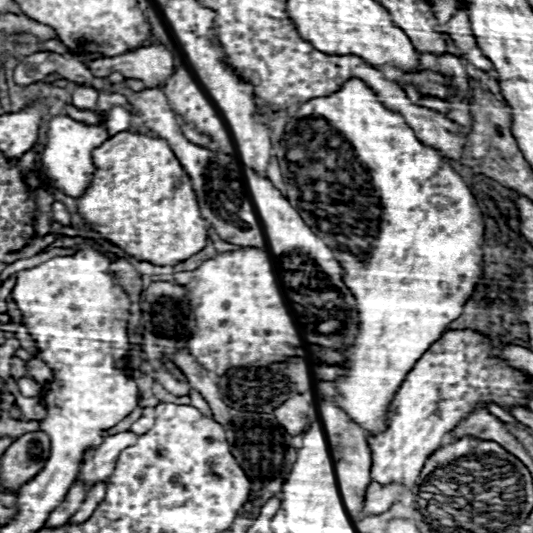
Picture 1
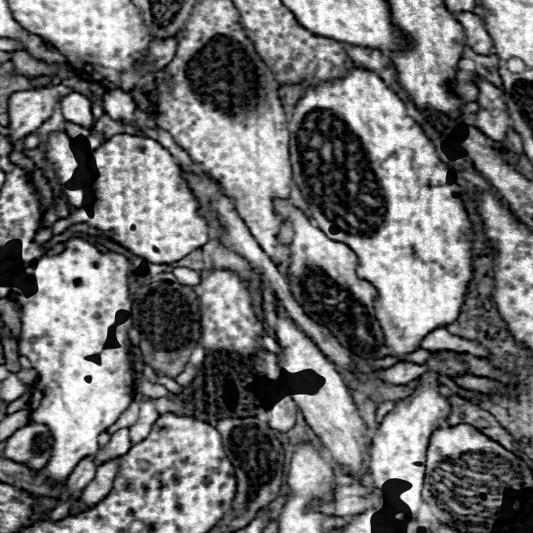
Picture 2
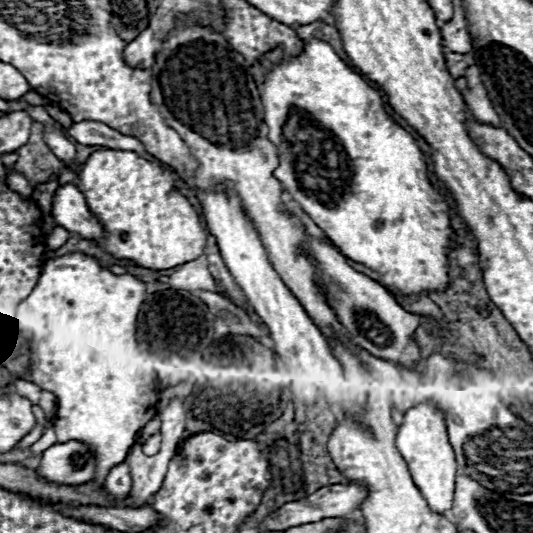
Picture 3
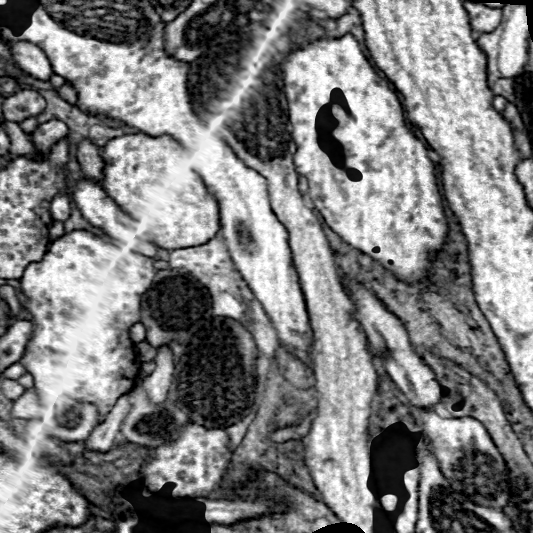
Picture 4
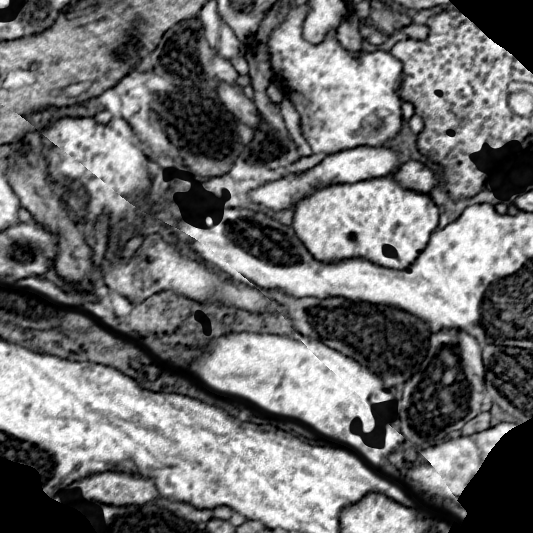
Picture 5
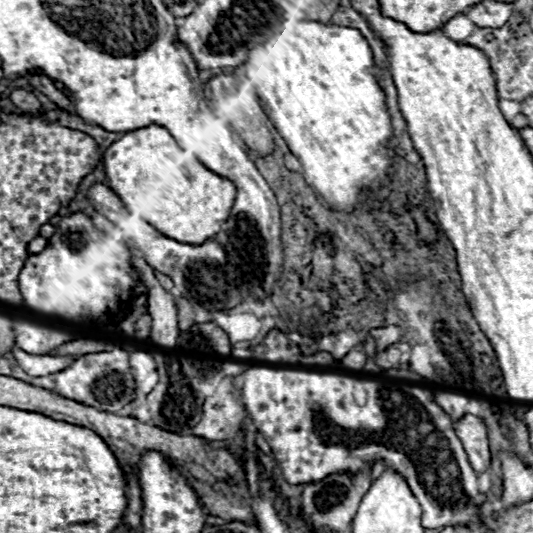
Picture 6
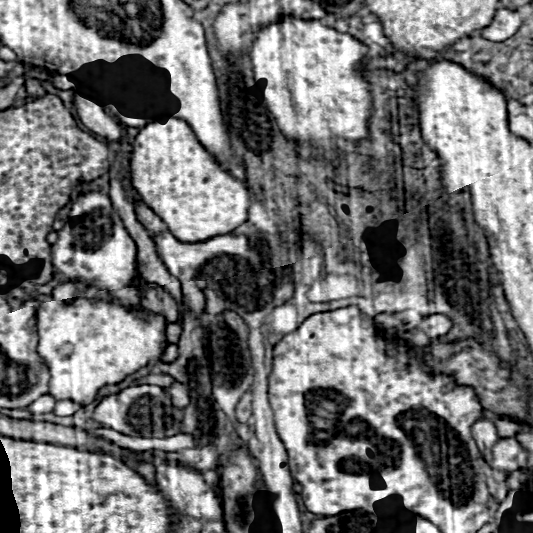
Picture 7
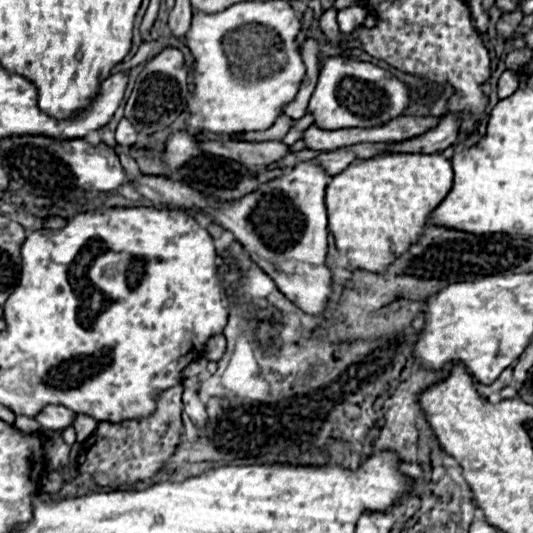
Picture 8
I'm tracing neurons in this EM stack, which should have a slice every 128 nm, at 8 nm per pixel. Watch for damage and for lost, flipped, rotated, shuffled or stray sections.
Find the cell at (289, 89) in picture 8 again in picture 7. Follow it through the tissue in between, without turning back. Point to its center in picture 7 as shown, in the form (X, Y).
(89, 344)

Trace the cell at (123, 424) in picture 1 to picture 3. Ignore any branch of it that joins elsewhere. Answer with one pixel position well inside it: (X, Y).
(152, 429)

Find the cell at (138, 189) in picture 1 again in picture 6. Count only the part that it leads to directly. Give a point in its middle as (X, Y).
(172, 189)

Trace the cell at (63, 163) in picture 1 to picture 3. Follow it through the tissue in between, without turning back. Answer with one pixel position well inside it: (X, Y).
(71, 211)

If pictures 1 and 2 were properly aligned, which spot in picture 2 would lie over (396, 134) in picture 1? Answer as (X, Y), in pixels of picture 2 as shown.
(403, 131)

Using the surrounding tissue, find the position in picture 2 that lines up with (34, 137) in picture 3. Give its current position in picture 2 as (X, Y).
(57, 110)

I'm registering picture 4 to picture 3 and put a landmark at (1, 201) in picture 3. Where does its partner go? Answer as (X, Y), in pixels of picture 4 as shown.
(13, 175)

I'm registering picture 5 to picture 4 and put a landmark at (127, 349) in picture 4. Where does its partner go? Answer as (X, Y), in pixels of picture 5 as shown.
(262, 72)

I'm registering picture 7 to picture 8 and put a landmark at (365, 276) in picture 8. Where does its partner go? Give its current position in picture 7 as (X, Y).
(270, 183)

